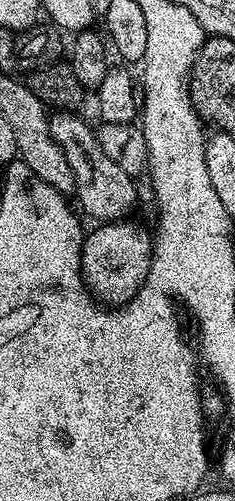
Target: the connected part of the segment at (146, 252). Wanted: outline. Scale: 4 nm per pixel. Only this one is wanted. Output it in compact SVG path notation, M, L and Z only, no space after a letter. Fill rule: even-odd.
M132 219L109 221L95 226L93 233L84 238L82 255L80 256L80 274L88 292L97 301L108 307L119 307L132 301L138 291L144 286L144 280L152 266L154 252L154 237L140 225L135 225Z

